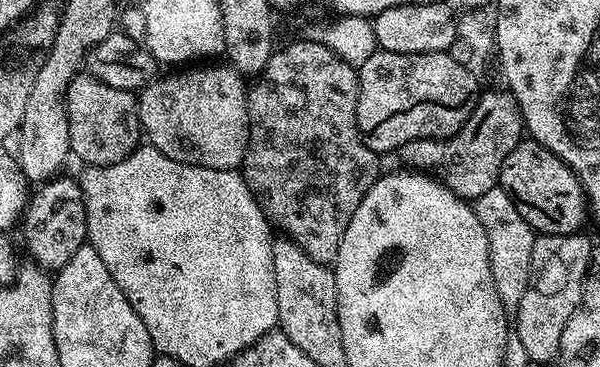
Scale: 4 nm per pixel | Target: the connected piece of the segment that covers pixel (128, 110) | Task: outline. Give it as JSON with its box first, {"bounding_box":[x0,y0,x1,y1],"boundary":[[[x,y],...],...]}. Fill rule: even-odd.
{"bounding_box":[65,74,142,168],"boundary":[[[88,74],[76,76],[65,95],[67,118],[69,119],[69,150],[74,157],[82,160],[82,165],[90,168],[111,166],[115,162],[123,162],[123,158],[131,155],[142,143],[141,114],[137,109],[138,97],[127,90],[119,90],[115,86],[107,86],[99,78]]]}

